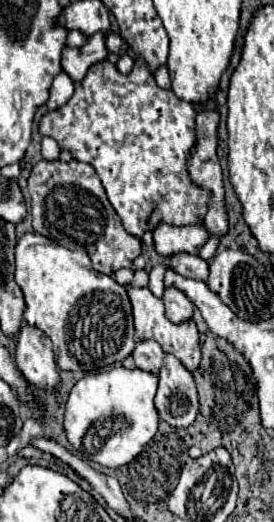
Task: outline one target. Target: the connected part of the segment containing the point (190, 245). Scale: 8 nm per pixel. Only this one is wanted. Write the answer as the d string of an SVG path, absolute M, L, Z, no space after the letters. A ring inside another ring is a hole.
M161 223L153 231L153 241L157 253L163 257L169 257L179 251L187 251L193 255L199 255L201 247L207 243L209 233L203 223L197 225L169 225Z

